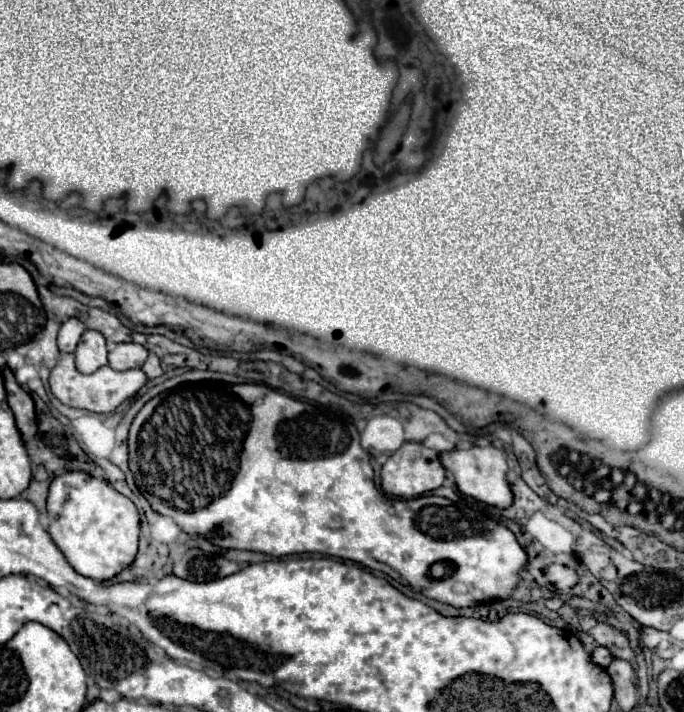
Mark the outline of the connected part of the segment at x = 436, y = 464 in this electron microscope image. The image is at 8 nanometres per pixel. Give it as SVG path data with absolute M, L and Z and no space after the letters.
M404 442L382 466L382 490L398 498L414 498L426 492L432 492L442 486L446 470L440 462L440 454L420 442Z

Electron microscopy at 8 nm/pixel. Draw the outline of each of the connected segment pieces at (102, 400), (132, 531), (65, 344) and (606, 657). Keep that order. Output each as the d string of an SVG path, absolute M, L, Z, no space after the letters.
M62 354L50 374L50 390L62 404L72 408L84 408L90 412L114 412L126 398L132 398L146 382L148 376L140 368L114 372L110 366L102 366L94 374L80 374L74 366L74 354Z
M64 472L50 484L46 509L50 516L48 532L78 574L102 582L134 562L140 534L138 510L106 480L92 478L86 472Z
M68 318L60 326L60 332L58 332L58 348L60 348L60 352L74 352L84 330L86 330L86 326L78 318Z
M594 648L592 654L590 654L590 658L592 658L594 664L598 664L602 668L606 668L614 660L614 656L612 656L612 652L608 648Z

